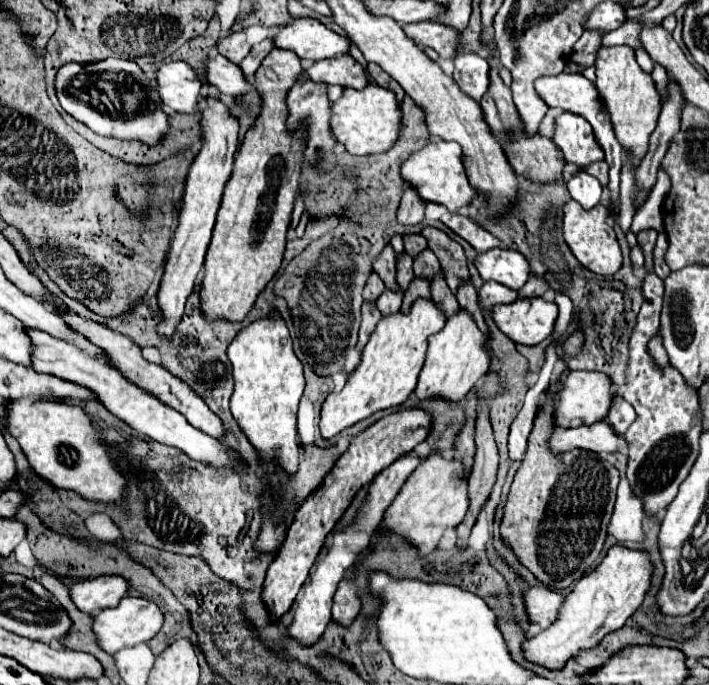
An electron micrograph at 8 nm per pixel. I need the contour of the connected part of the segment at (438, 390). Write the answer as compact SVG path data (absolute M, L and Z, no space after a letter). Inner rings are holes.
M459 311L451 315L445 323L445 327L429 337L429 351L425 365L419 373L419 383L415 389L415 395L419 399L431 397L431 395L441 395L449 397L451 401L459 401L483 375L487 375L489 365L491 365L491 337L489 333L481 333L479 327L473 323L473 315L469 311Z

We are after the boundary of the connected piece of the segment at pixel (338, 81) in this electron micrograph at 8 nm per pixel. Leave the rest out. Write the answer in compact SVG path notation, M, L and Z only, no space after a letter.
M349 53L325 61L315 61L313 65L301 71L299 79L313 79L313 81L323 81L329 85L343 85L353 89L363 89L369 85L365 77L365 67L359 61L355 61Z

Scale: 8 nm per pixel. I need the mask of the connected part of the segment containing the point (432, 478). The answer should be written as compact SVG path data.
M435 449L411 473L401 493L395 497L391 507L385 511L381 527L387 527L407 537L411 543L419 547L421 555L427 555L439 545L445 531L455 529L463 521L467 509L469 509L469 489L467 489L463 461L455 457L447 457Z

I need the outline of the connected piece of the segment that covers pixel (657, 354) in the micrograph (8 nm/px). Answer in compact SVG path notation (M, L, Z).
M657 335L657 337L651 339L649 351L651 351L651 355L653 355L653 359L655 359L657 365L663 367L663 365L669 363L669 361L667 361L667 353L665 353L665 349L663 349L663 345L661 345L661 335Z

